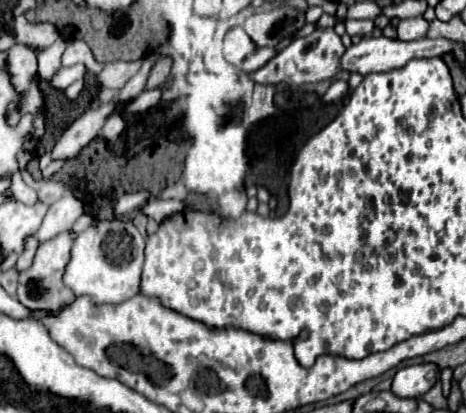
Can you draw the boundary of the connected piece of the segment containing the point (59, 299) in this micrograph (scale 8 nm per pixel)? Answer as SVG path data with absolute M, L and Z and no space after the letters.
M60 233L58 237L46 241L38 247L32 267L20 273L20 281L18 281L20 303L24 303L28 309L48 309L52 313L58 313L60 307L74 301L74 293L62 281L66 263L70 259L70 247L72 247L72 235L70 233Z

